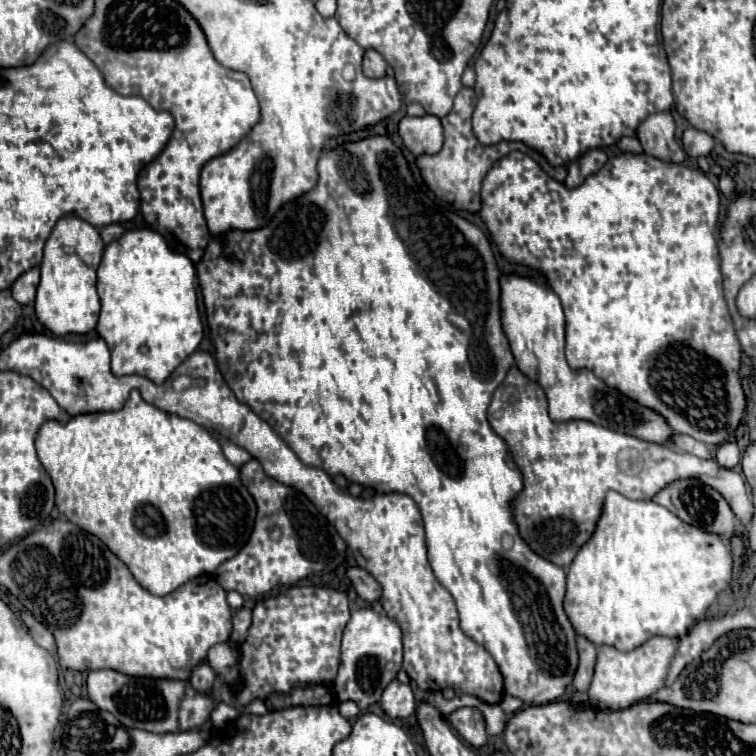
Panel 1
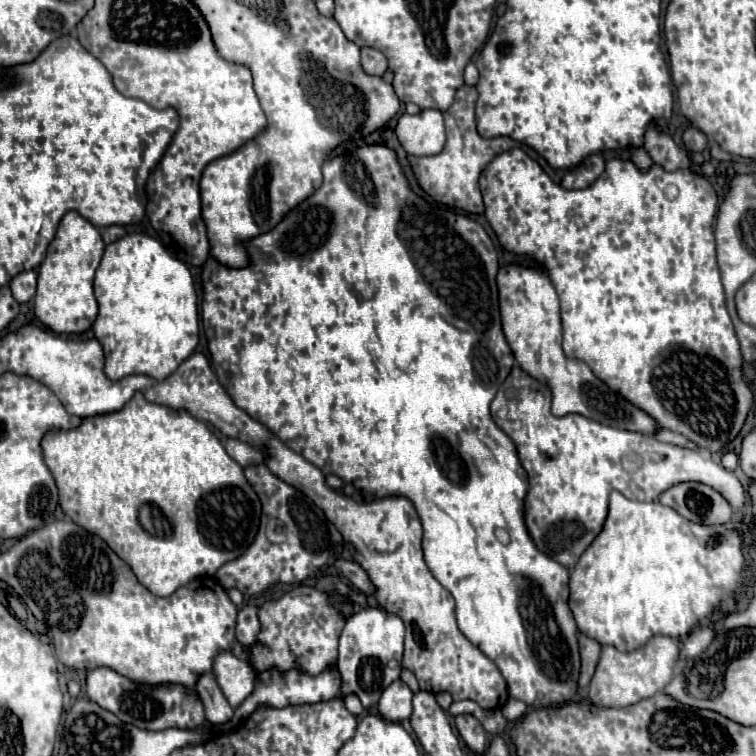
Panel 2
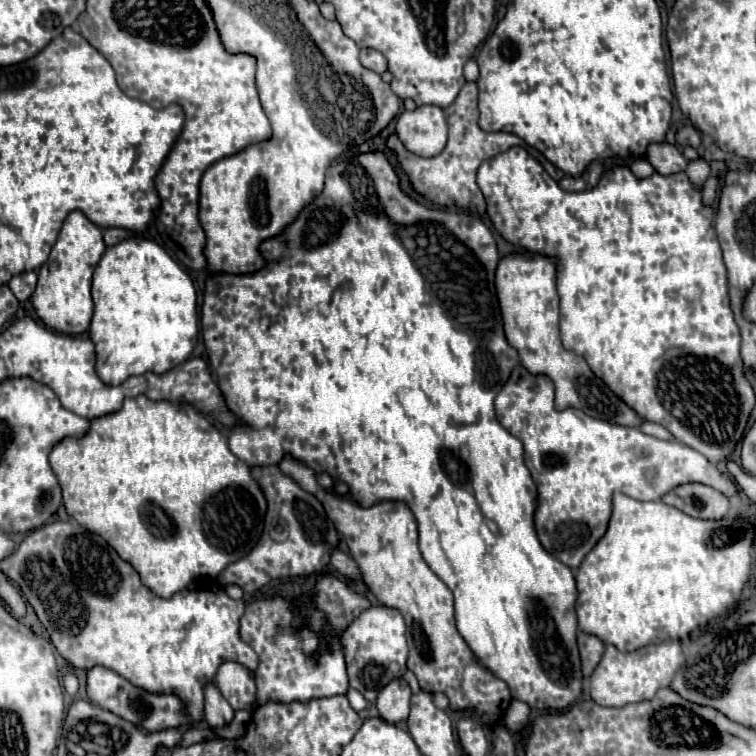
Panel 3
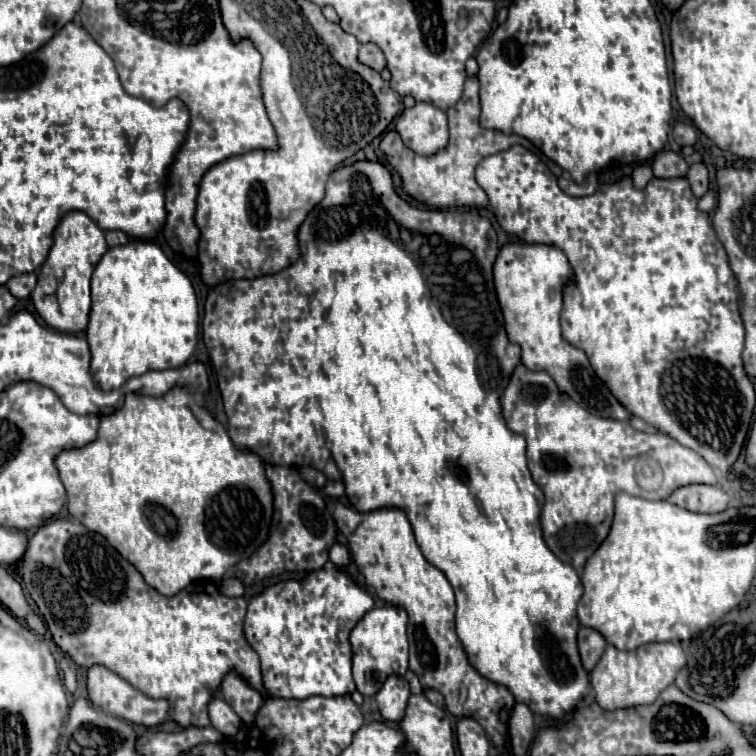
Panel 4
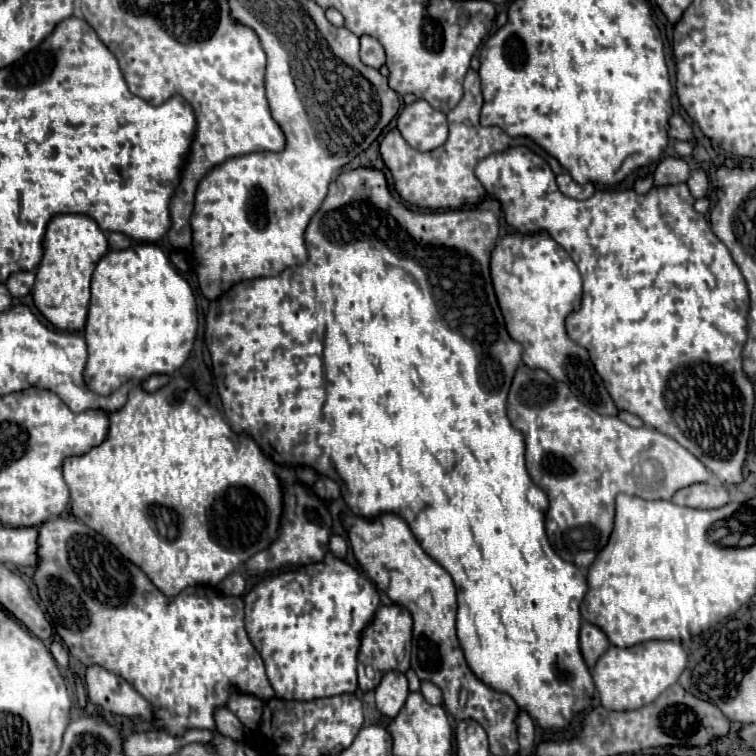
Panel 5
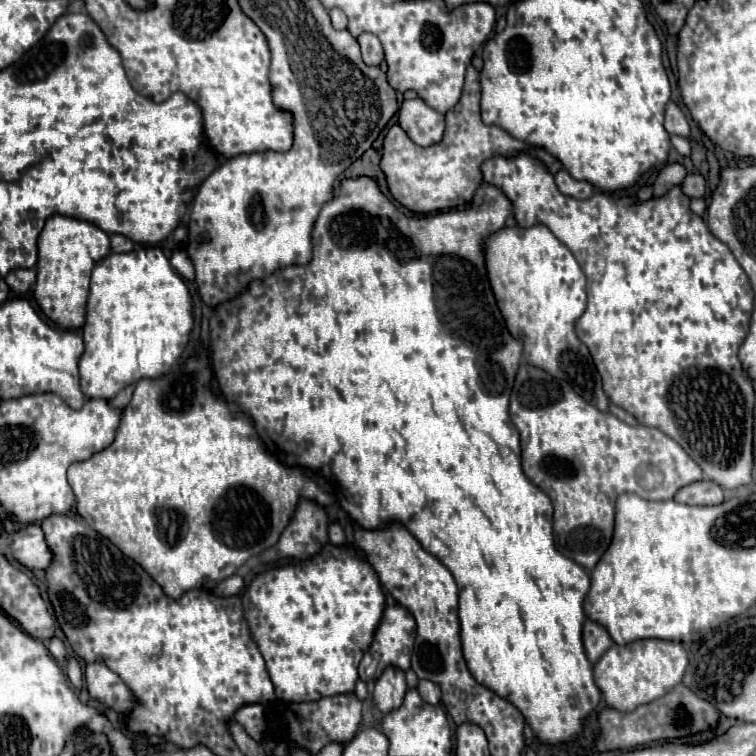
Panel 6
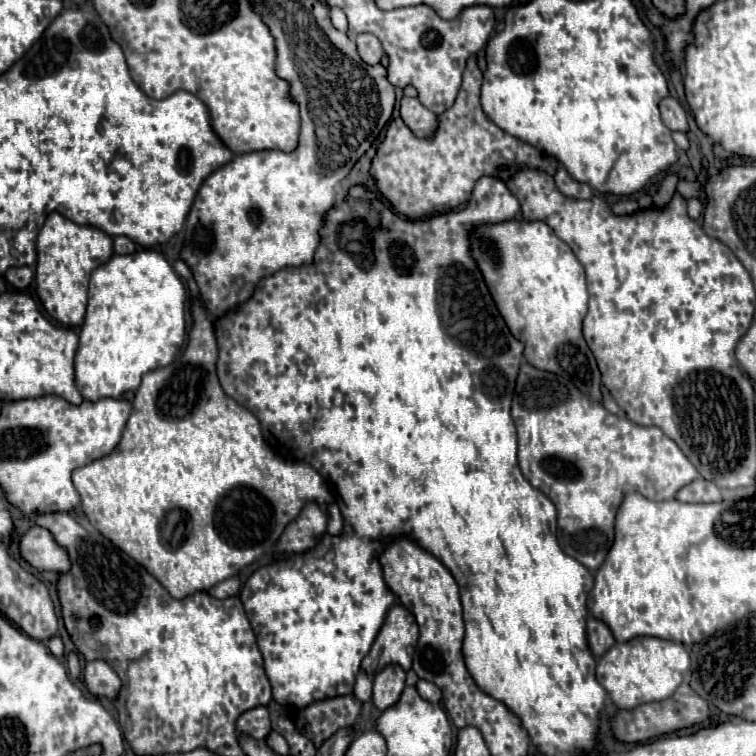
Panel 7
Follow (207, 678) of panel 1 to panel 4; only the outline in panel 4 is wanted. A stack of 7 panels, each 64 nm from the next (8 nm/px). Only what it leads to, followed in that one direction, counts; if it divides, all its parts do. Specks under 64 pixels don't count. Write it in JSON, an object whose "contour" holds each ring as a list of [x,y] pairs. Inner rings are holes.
{"contour":[[[214,696],[208,704],[208,716],[210,716],[210,724],[222,732],[224,736],[232,736],[238,732],[238,724],[240,724],[240,716],[236,716],[236,712],[218,696]]]}

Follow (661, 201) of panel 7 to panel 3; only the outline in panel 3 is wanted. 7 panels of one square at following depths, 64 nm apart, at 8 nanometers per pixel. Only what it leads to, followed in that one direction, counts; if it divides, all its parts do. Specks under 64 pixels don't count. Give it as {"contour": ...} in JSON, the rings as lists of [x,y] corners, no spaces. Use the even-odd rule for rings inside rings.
{"contour":[[[652,142],[652,144],[648,144],[646,158],[654,166],[654,170],[660,172],[660,174],[682,172],[688,166],[688,160],[682,156],[682,152],[676,146],[668,144],[668,142]]]}

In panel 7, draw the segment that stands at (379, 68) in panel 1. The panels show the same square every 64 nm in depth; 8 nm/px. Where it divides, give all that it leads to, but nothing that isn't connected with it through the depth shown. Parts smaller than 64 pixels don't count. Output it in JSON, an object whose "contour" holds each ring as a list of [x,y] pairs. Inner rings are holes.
{"contour":[[[358,34],[356,36],[356,44],[358,44],[360,58],[366,64],[378,64],[380,58],[384,56],[382,44],[380,44],[380,40],[374,34]]]}

